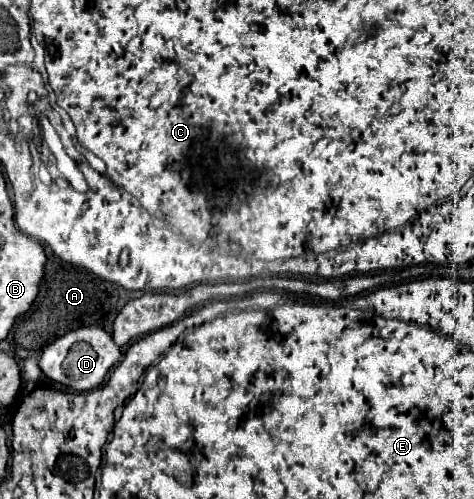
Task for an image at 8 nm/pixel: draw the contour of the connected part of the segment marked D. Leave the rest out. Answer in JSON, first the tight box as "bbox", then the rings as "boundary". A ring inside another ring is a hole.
{"bbox":[38,325,120,393],"boundary":[[[94,325],[94,327],[80,327],[74,331],[68,331],[60,339],[56,339],[52,345],[44,349],[38,365],[50,381],[70,387],[76,393],[84,393],[84,391],[98,389],[104,383],[108,371],[114,365],[118,365],[118,361],[120,361],[118,345],[102,327]]]}

